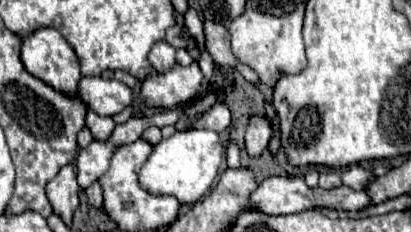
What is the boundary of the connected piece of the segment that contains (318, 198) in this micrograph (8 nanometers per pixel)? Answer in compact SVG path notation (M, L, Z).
M269 176L265 178L251 194L247 200L247 206L243 210L259 210L265 212L267 216L289 216L289 214L297 214L303 210L313 210L313 208L331 208L331 210L347 210L347 212L355 212L355 210L363 210L369 204L369 196L365 190L351 190L347 186L339 186L333 190L323 190L323 188L309 188L305 184L303 178L283 178L283 176Z

